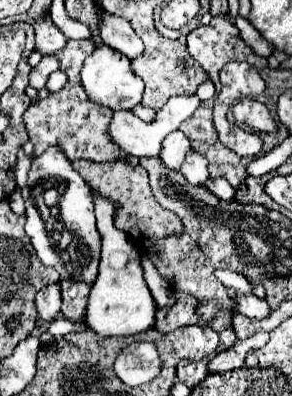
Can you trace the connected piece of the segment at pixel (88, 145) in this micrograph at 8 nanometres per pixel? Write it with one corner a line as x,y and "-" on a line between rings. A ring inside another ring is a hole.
68,40
62,50
56,52
60,58
60,70
66,72
68,82
60,92
50,94
36,104
30,104
24,112
24,124
28,132
28,140
34,144
34,154
42,154
48,146
60,146
70,160
88,158
96,162
108,162
120,158
120,148
110,140
108,126
112,120
112,110
106,106
98,106
86,96
86,90
80,82
80,70
84,60
92,54
96,46
90,40

